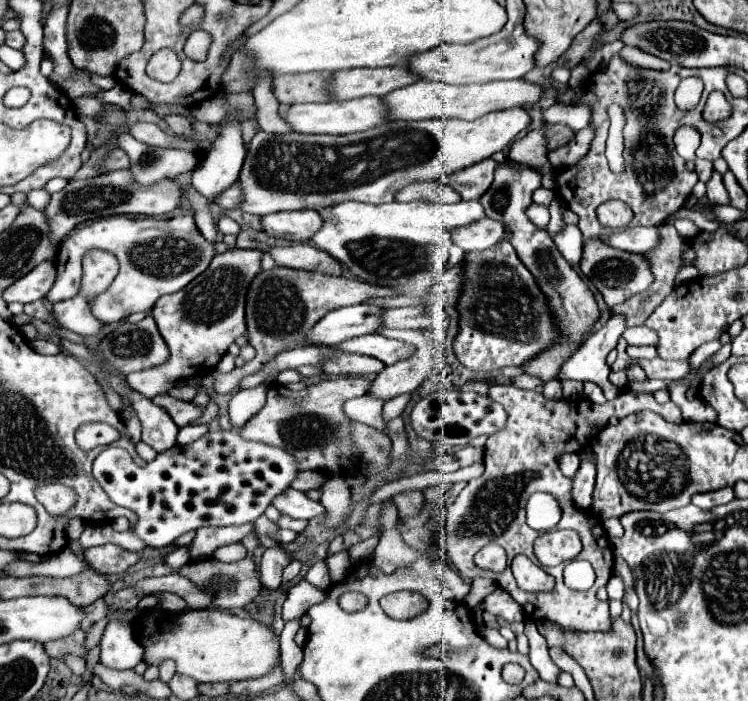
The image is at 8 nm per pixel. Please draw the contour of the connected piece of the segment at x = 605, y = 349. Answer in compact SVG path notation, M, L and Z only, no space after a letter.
M614 314L606 326L596 330L582 348L562 366L562 380L594 380L608 400L618 396L618 388L608 380L610 368L606 364L608 352L616 346L618 338L626 330L622 314Z

